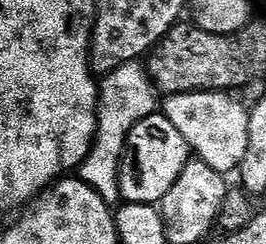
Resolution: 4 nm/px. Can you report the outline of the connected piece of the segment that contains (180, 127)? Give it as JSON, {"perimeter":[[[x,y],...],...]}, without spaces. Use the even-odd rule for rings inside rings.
{"perimeter":[[[231,92],[174,93],[165,96],[162,112],[174,128],[186,139],[189,150],[199,160],[210,163],[214,171],[225,175],[235,174],[246,156],[246,143],[250,141],[249,106],[239,101]]]}

